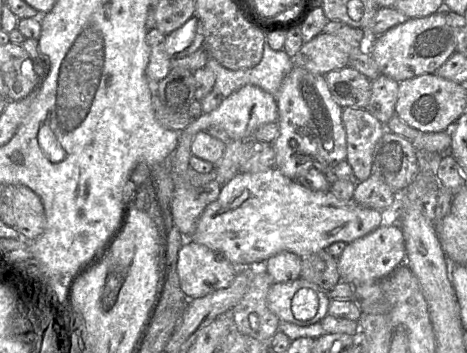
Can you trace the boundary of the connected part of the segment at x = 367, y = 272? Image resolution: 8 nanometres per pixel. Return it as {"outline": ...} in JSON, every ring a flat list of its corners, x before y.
{"outline":[[382,225,371,233,348,243,340,257,337,267,340,281,352,284,378,283,405,263,406,251,404,237,399,225]]}

